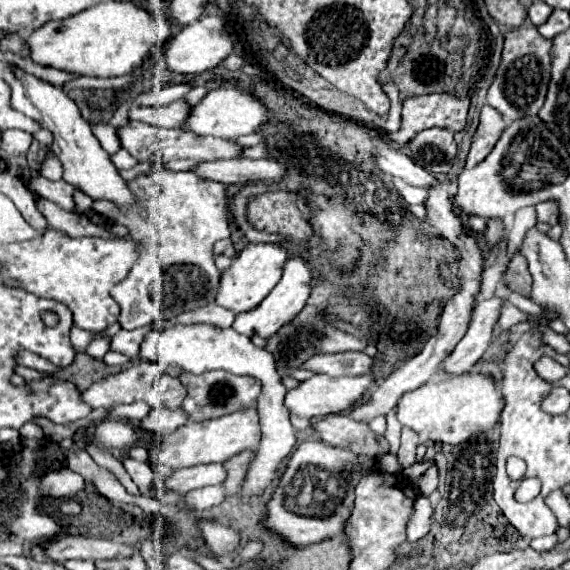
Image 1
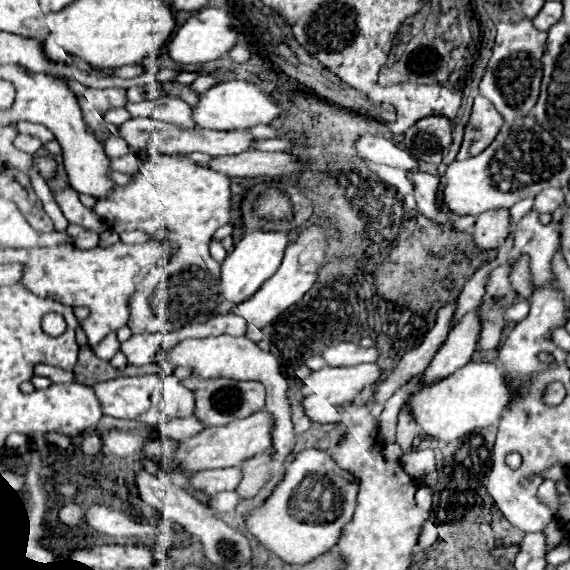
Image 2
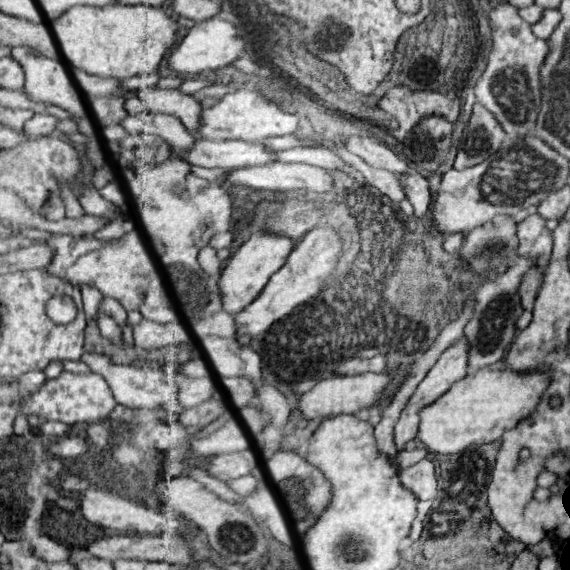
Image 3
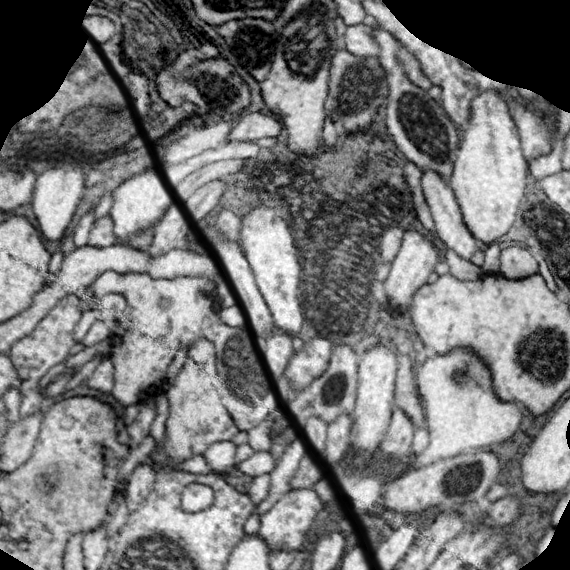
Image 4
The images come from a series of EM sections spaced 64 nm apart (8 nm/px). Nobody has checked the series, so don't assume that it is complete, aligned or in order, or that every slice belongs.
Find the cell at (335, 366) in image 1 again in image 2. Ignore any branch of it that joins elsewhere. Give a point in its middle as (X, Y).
(347, 354)

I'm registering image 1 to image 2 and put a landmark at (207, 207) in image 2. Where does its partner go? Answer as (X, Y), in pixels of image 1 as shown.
(212, 214)

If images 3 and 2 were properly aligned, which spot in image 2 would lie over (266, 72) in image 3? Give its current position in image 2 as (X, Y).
(270, 61)

